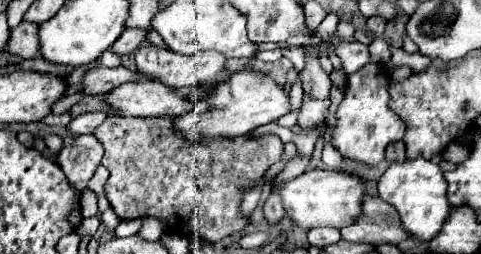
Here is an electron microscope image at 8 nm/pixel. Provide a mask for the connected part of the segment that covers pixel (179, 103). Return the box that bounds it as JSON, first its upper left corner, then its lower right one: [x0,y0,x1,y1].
[106,80,206,116]

